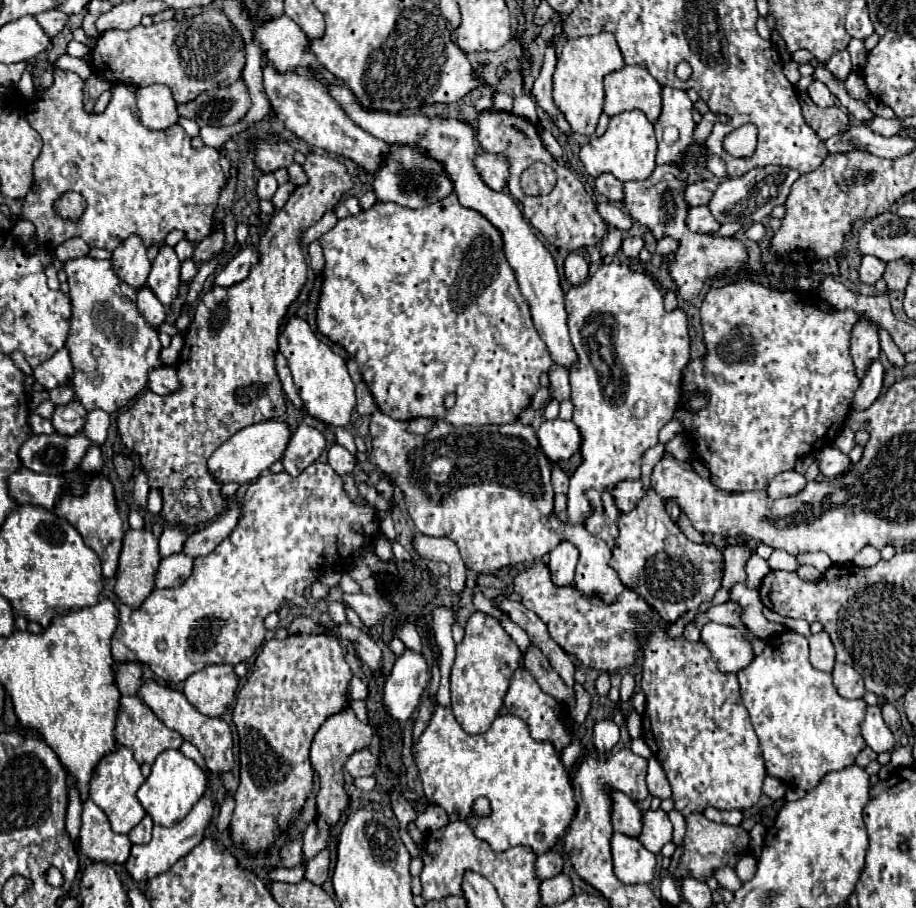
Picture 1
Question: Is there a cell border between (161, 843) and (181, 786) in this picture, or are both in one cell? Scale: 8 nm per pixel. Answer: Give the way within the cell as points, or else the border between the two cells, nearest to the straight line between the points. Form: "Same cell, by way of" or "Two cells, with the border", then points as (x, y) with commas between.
Two cells, with the border (155, 824), (162, 827), (176, 825), (178, 821), (182, 821), (188, 815), (190, 809), (206, 794)

